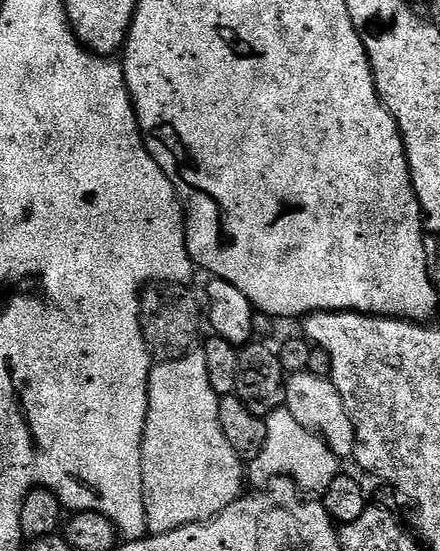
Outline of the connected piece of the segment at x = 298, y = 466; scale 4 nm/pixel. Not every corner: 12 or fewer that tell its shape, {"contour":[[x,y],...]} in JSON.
{"contour":[[286,407],[266,416],[267,445],[248,464],[265,489],[291,479],[324,494],[341,460]]}

